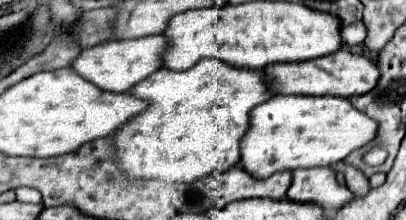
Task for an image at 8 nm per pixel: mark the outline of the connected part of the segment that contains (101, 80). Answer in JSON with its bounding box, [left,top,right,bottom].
[73,36,169,92]

